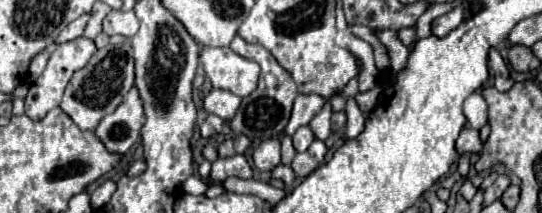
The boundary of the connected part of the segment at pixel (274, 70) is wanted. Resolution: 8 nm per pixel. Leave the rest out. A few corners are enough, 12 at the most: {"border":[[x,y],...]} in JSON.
{"border":[[240,36],[230,48],[260,64],[258,88],[230,126],[266,140],[284,132],[298,88],[274,56]]}

